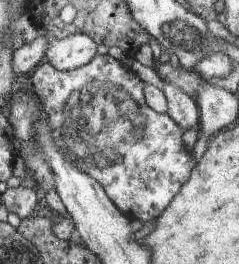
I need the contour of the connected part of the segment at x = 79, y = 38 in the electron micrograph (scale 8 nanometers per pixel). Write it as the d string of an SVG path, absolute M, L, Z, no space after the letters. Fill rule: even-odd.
M45 27L40 31L47 39L45 61L51 62L56 69L68 71L78 69L94 60L98 43L89 35L79 33L70 37L57 38L46 33Z

